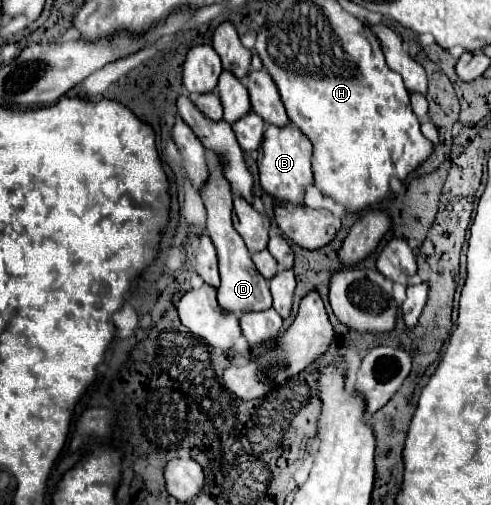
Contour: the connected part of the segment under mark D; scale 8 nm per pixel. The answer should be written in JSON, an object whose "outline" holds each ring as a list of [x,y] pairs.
{"outline":[[[212,158],[210,166],[212,166],[210,168],[210,180],[202,188],[202,200],[204,200],[204,206],[206,206],[206,230],[208,230],[214,246],[216,246],[218,268],[220,268],[220,278],[222,278],[222,284],[218,288],[218,304],[226,312],[232,312],[236,316],[242,316],[246,312],[268,310],[272,306],[272,296],[270,296],[270,290],[268,290],[268,282],[254,268],[254,262],[250,258],[248,248],[244,246],[244,242],[240,240],[240,234],[232,226],[230,184],[226,184],[226,178],[222,176],[222,168],[220,168],[218,158]]]}

